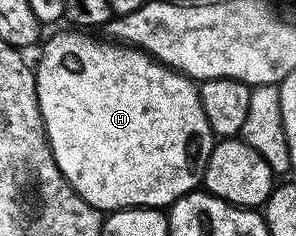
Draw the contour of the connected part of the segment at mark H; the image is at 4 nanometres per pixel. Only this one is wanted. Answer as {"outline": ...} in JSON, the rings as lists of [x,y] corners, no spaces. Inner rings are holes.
{"outline":[[[68,27],[65,30],[65,33],[56,33],[48,42],[46,42],[47,40],[43,42],[44,50],[40,53],[40,62],[35,62],[34,72],[40,114],[44,120],[44,130],[48,136],[52,154],[62,175],[74,187],[74,191],[78,195],[82,195],[82,199],[86,199],[86,203],[90,203],[101,211],[137,207],[170,207],[178,198],[193,192],[204,180],[204,172],[214,144],[214,134],[206,119],[206,111],[202,111],[202,99],[197,82],[193,78],[185,77],[183,73],[171,69],[169,65],[157,61],[142,49],[133,49],[131,45],[122,45],[111,39],[105,39],[103,36],[81,31],[76,27]]]}

